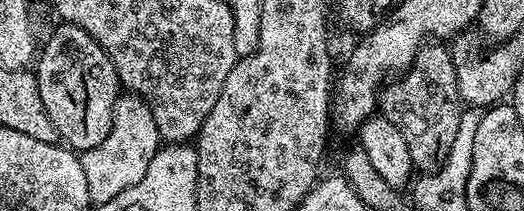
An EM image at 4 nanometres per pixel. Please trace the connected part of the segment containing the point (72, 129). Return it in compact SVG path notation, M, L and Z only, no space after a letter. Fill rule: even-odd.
M66 22L56 25L51 37L44 44L42 41L33 68L37 90L41 90L45 114L53 118L53 126L57 126L62 143L85 153L93 146L101 146L101 142L109 138L115 104L121 95L119 75L109 54L105 54L99 43L85 30L81 30L81 26Z

